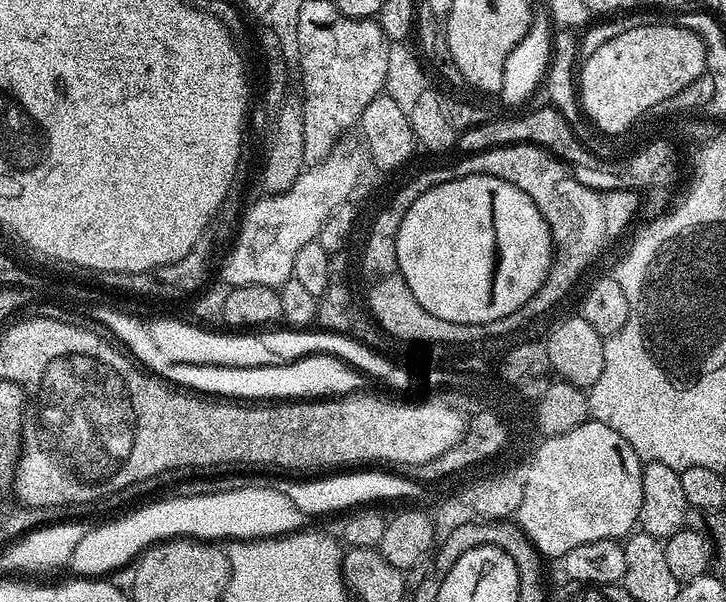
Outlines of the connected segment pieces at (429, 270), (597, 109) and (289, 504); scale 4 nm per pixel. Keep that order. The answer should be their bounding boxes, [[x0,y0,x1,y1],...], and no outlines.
[[396,176,552,324],[578,22,708,128],[69,486,306,578]]

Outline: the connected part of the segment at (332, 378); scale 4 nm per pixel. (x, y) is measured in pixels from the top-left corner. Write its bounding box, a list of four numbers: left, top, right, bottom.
[158,354,366,402]

